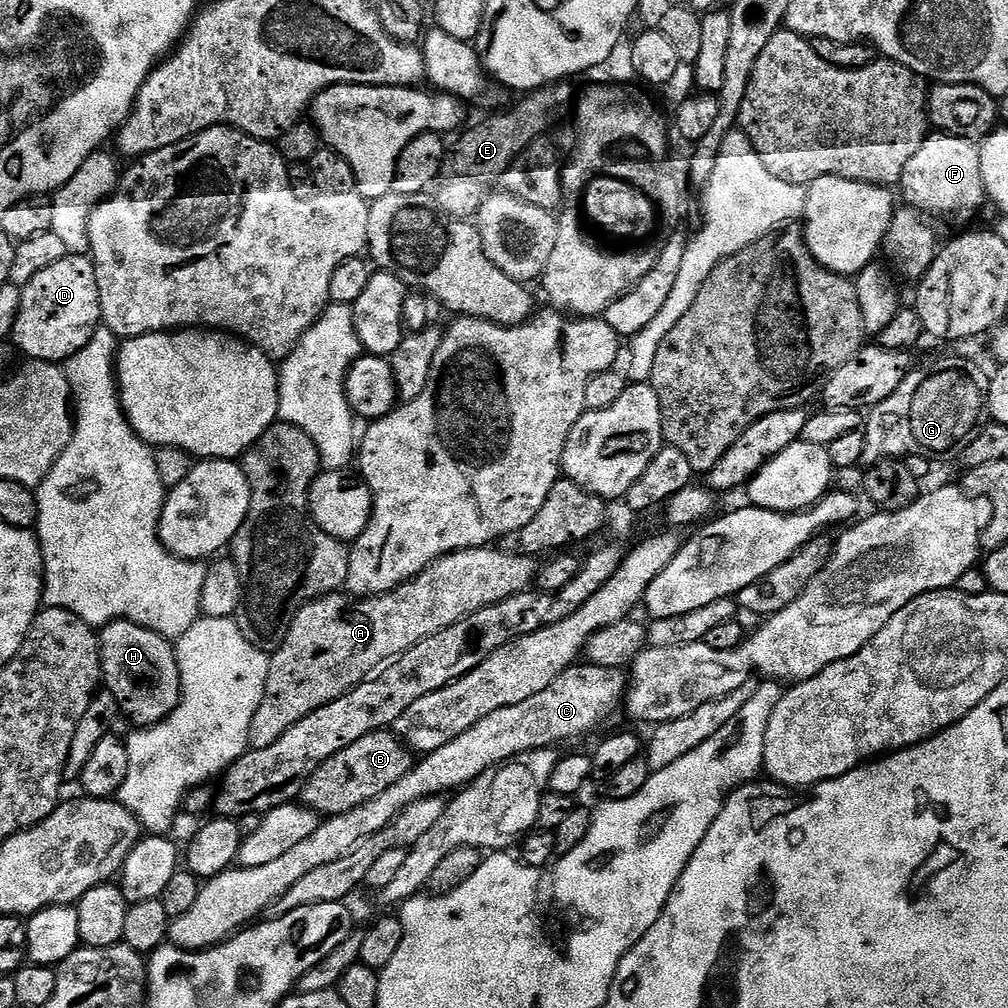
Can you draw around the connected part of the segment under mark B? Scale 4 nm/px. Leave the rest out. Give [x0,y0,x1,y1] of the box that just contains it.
[299,731,414,817]

